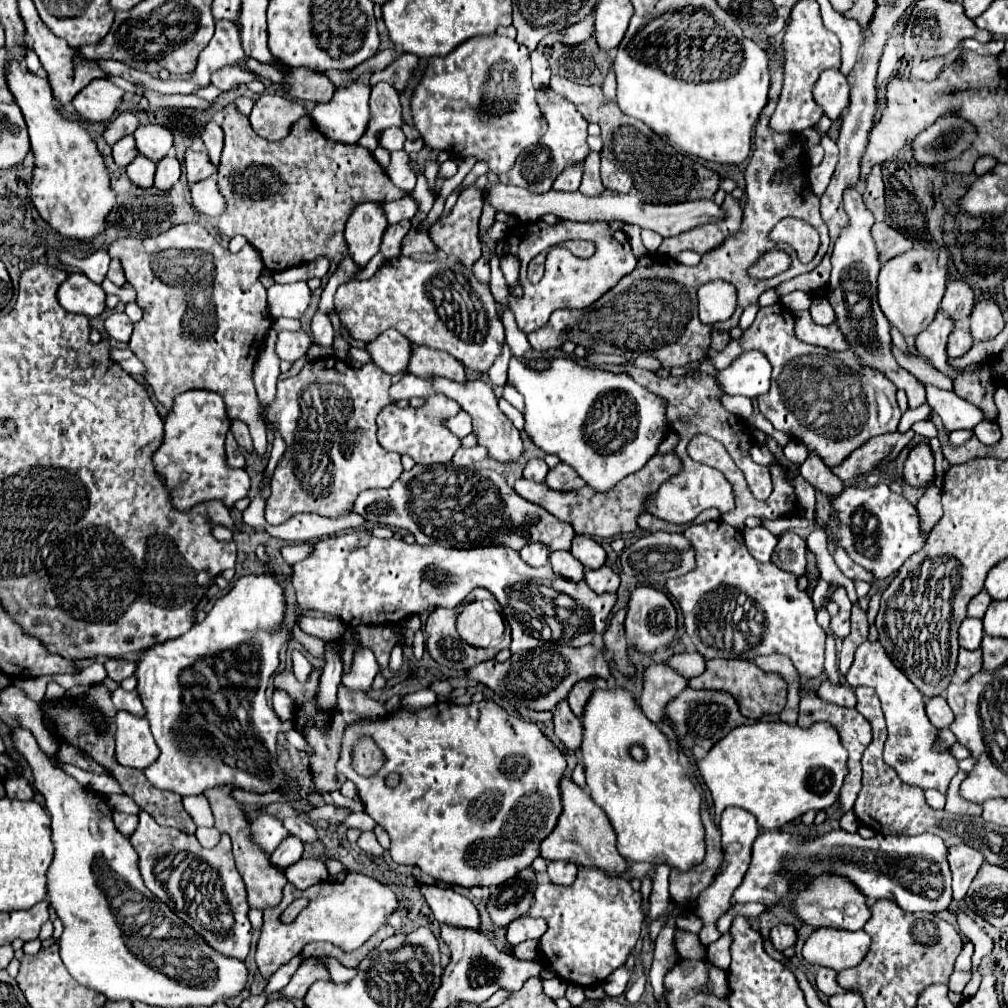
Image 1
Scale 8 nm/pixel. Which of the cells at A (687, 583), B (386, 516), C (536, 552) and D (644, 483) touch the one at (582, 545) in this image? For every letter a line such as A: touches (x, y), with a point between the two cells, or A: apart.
A: apart
B: touches (571, 542)
C: apart
D: touches (587, 535)

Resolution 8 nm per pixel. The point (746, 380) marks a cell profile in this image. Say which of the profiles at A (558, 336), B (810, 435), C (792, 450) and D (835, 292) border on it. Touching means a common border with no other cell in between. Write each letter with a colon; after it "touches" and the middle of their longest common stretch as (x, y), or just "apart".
A: touches (688, 363)
B: touches (739, 356)
C: apart
D: apart

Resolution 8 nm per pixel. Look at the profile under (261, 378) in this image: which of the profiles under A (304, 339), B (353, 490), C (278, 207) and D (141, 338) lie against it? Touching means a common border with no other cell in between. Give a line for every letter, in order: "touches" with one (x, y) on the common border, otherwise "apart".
A: touches (276, 349)
B: touches (274, 395)
C: apart
D: touches (253, 368)

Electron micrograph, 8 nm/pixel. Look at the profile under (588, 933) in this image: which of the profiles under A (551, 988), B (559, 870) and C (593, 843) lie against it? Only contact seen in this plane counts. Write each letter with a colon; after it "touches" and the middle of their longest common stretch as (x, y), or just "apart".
A: touches (562, 980)
B: touches (566, 885)
C: touches (600, 869)

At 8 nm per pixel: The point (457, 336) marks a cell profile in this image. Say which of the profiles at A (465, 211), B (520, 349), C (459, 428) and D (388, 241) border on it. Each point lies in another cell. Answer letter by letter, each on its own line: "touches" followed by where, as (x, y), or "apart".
A: touches (459, 262)
B: touches (504, 330)
C: apart
D: touches (395, 256)

